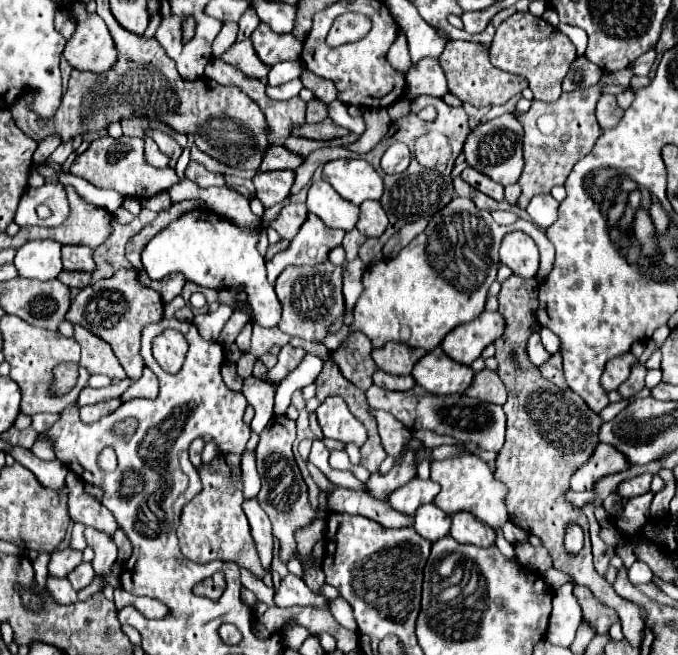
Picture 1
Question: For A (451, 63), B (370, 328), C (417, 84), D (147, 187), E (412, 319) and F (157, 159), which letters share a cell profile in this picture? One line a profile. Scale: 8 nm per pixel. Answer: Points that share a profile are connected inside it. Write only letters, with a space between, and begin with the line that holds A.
A
B E
C
D
F

